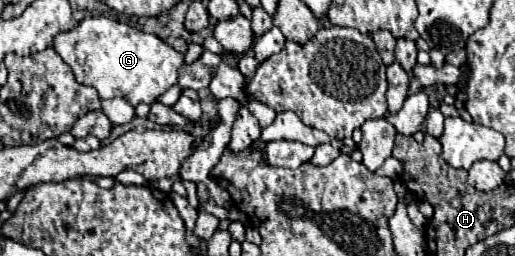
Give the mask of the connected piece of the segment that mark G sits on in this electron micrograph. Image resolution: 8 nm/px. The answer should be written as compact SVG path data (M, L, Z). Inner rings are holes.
M84 17L74 29L58 33L54 37L54 51L64 59L66 65L70 65L76 81L82 85L94 87L98 91L100 99L126 97L132 105L154 103L158 95L162 95L168 87L172 87L176 83L178 67L184 63L182 53L178 53L174 47L166 45L160 37L138 31L126 23L108 19L108 17Z

